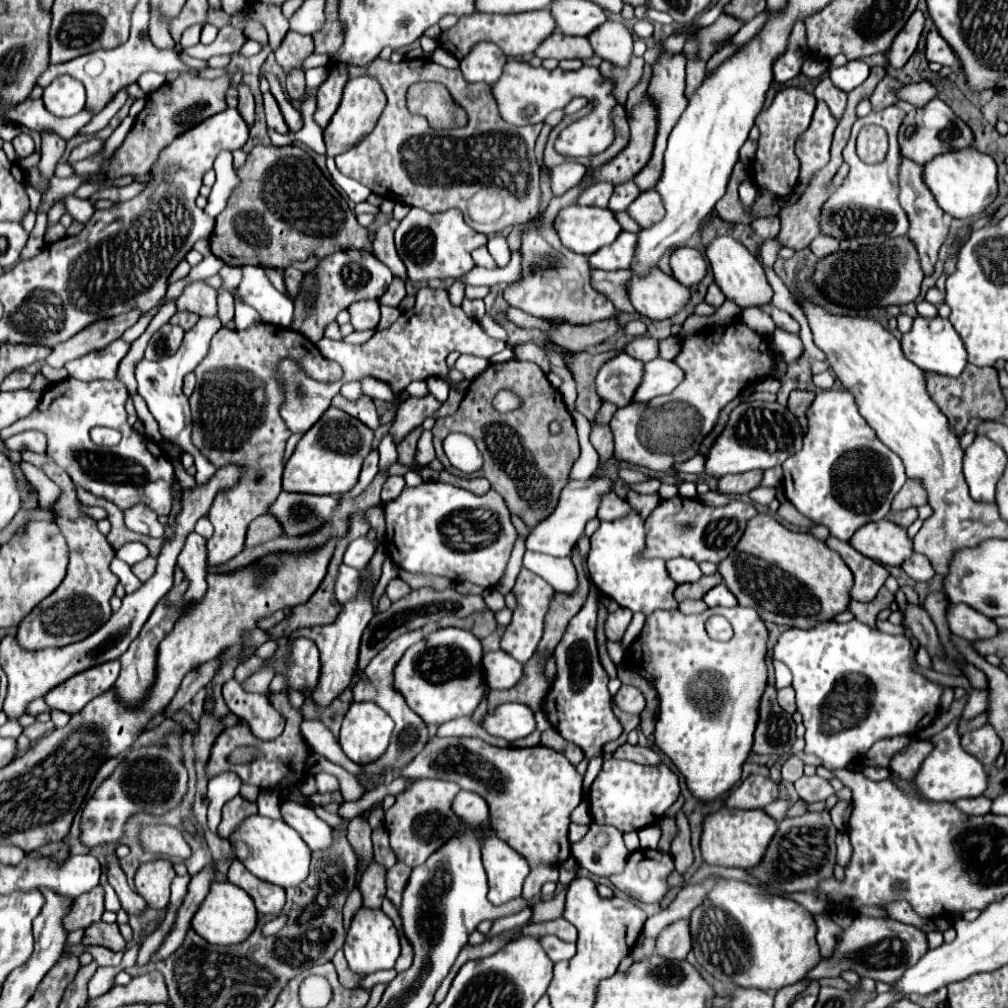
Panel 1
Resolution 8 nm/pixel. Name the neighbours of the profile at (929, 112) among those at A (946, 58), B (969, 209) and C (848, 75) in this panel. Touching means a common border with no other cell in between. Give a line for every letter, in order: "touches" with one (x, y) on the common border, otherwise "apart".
A: apart
B: touches (947, 152)
C: apart

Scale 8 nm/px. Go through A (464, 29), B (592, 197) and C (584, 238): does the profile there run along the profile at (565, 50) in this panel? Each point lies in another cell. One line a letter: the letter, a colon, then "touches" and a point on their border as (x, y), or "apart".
A: touches (543, 42)
B: apart
C: apart

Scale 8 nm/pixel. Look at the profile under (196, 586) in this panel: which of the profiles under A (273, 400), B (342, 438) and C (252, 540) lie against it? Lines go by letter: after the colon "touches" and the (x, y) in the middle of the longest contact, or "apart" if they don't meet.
A: touches (206, 556)
B: apart
C: apart

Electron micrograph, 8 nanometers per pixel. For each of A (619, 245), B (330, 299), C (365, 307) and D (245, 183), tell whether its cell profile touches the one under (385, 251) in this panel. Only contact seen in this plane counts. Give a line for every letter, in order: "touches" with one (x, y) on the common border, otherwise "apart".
A: apart
B: touches (384, 264)
C: apart
D: touches (372, 243)

